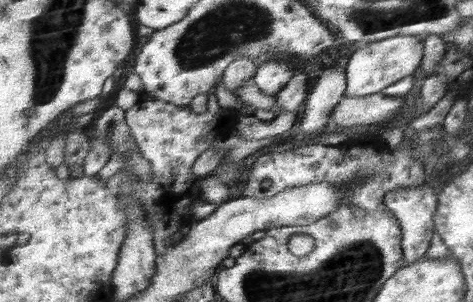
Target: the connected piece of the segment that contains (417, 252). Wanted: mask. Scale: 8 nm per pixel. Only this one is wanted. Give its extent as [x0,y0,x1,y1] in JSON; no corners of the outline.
[386,183,439,267]

